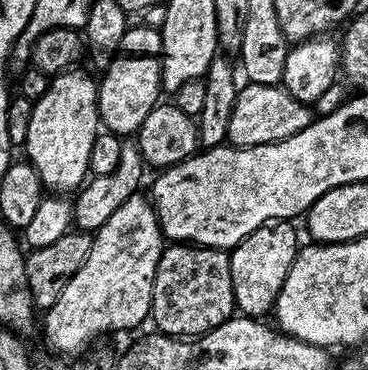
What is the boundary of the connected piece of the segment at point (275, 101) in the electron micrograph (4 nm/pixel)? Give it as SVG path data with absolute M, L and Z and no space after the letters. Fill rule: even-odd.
M242 84L237 91L235 107L231 111L228 144L239 149L270 145L283 139L291 139L291 135L299 135L303 127L311 120L311 109L308 104L295 99L281 85L250 85Z

